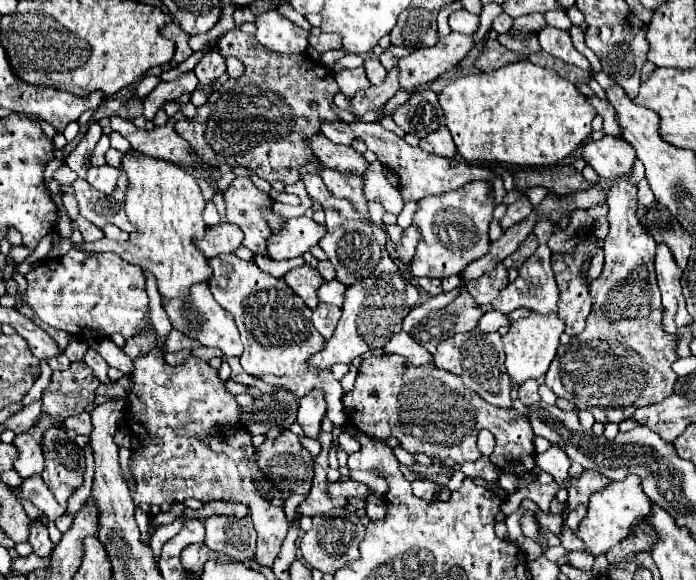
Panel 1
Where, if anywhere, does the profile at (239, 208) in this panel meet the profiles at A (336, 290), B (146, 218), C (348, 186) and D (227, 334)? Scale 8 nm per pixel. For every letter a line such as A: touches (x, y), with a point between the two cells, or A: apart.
A: apart
B: apart
C: apart
D: apart

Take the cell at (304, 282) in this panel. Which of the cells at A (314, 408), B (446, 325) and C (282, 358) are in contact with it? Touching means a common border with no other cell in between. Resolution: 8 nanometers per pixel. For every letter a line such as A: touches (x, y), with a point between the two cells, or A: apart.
A: apart
B: apart
C: touches (296, 294)

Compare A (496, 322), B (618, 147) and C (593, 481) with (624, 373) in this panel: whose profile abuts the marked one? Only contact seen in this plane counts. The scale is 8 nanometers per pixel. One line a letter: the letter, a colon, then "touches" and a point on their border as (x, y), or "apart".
A: apart
B: touches (618, 177)
C: apart

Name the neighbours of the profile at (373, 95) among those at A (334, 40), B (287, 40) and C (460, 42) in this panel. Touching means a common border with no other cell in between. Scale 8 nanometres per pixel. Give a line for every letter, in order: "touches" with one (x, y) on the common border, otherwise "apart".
A: apart
B: apart
C: touches (397, 77)

